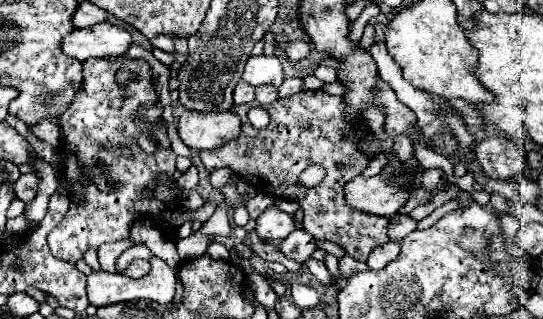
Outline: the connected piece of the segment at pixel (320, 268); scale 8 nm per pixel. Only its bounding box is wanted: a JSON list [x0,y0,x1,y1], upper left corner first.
[306,258,336,286]

